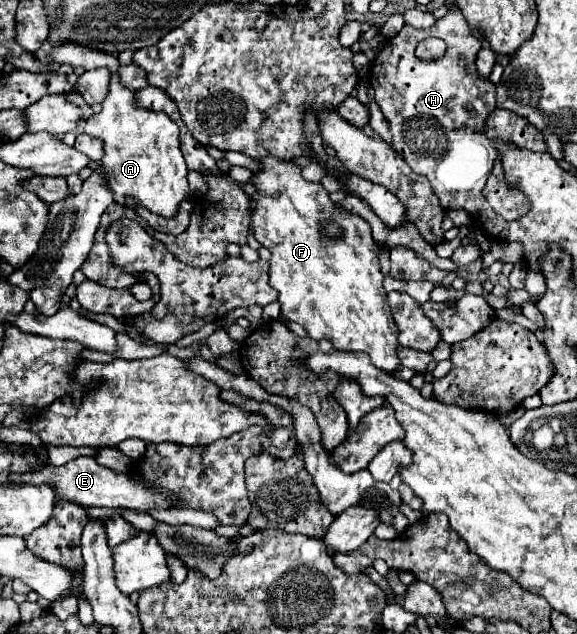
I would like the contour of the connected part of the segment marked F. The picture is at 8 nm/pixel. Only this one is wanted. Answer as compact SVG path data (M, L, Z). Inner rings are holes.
M274 157L262 159L264 169L254 175L254 187L258 195L258 207L252 215L254 237L260 245L264 245L270 253L270 285L278 291L280 313L286 321L300 323L310 339L328 339L336 351L362 351L368 353L372 363L386 371L394 373L400 369L398 359L398 329L386 299L386 291L382 287L384 275L380 273L378 263L378 245L370 235L370 225L348 211L340 211L328 197L328 191L320 183L310 183L302 179L300 169L290 161L276 161ZM320 221L334 221L342 227L342 239L328 239L320 233Z

